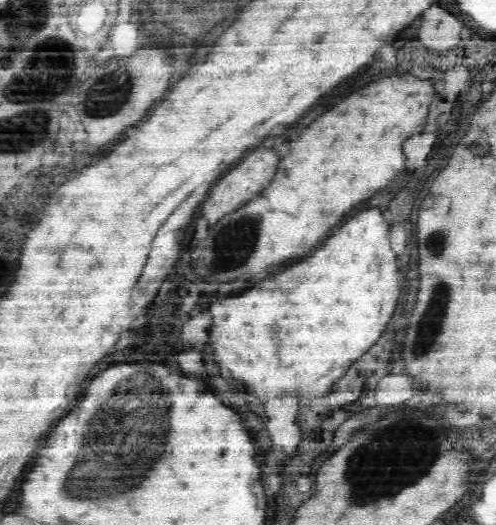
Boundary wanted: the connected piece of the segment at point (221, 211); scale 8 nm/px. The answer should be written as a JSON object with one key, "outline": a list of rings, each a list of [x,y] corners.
{"outline":[[[257,148],[237,168],[233,168],[225,178],[221,178],[211,192],[211,198],[203,204],[203,214],[209,218],[209,222],[215,224],[221,216],[241,208],[241,202],[245,203],[245,200],[251,200],[251,198],[259,196],[259,192],[263,188],[267,188],[269,182],[273,180],[275,172],[277,172],[277,166],[279,166],[279,160],[281,160],[281,156],[275,154],[275,150]]]}

